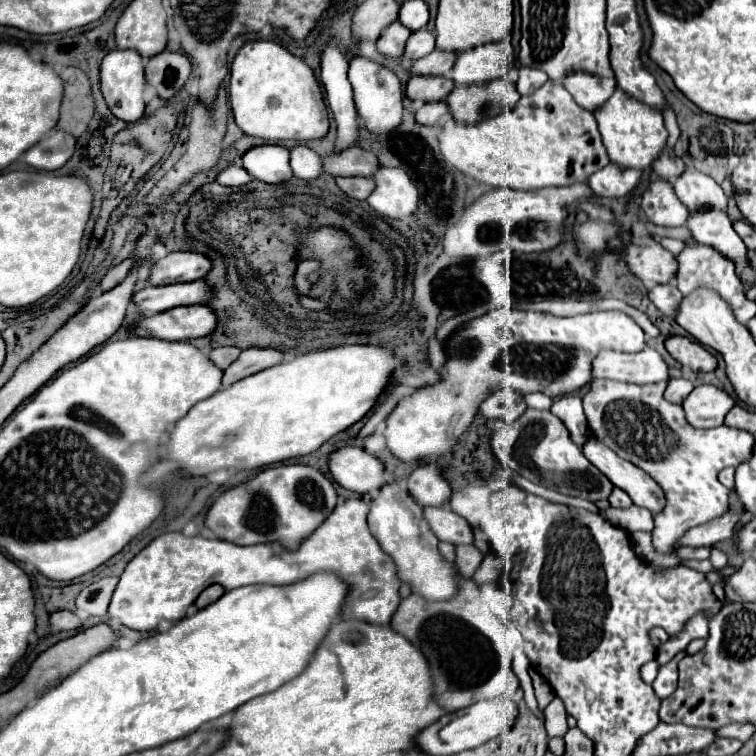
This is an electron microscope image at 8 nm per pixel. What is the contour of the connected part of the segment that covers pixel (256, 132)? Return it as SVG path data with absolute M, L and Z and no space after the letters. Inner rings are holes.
M272 40L246 42L230 68L230 108L248 136L278 140L314 140L328 132L328 110L322 88L310 66Z

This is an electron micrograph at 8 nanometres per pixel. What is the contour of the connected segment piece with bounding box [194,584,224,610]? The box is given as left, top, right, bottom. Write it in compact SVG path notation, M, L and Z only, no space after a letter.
M218 584L208 586L208 588L198 596L198 600L196 600L194 604L196 604L196 608L198 608L198 610L202 610L202 608L206 608L208 604L216 602L222 594L224 594L224 588L222 588L222 586L218 586Z

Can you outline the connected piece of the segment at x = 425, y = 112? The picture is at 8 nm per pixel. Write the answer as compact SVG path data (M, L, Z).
M440 100L440 102L426 102L416 112L416 120L420 124L424 124L424 126L442 126L450 118L452 118L452 114L450 114L448 104L444 100Z

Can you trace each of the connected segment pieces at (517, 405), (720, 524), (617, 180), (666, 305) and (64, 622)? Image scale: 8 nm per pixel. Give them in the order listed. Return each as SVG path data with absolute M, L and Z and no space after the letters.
M496 390L482 404L482 414L486 418L500 418L504 422L514 422L526 410L526 404L520 394L508 390Z
M732 490L730 494L730 504L728 504L728 510L706 522L706 524L700 524L692 530L688 530L676 544L678 546L712 546L712 544L718 544L718 542L724 542L728 538L732 538L734 534L734 526L746 518L746 512L744 512L744 506L736 494L736 490Z
M610 162L608 166L604 166L602 170L594 172L586 184L592 188L592 192L596 196L602 198L622 198L628 192L634 190L634 186L638 184L638 170L634 168L620 168L618 164Z
M668 282L668 284L658 284L652 290L648 290L648 298L652 300L652 304L666 316L674 316L676 306L680 304L680 290L676 286L676 282Z
M52 612L50 626L56 630L76 630L82 626L82 620L74 612Z

